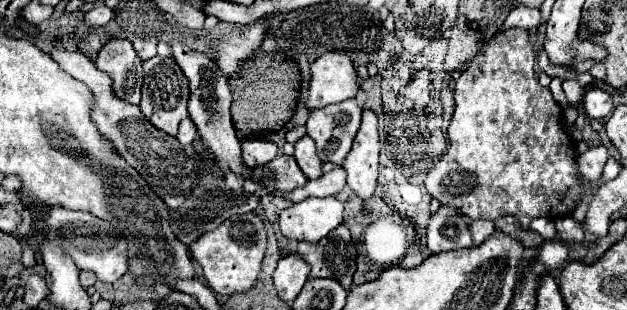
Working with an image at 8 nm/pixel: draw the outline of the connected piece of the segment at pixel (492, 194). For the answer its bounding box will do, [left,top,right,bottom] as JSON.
[425,28,591,228]

